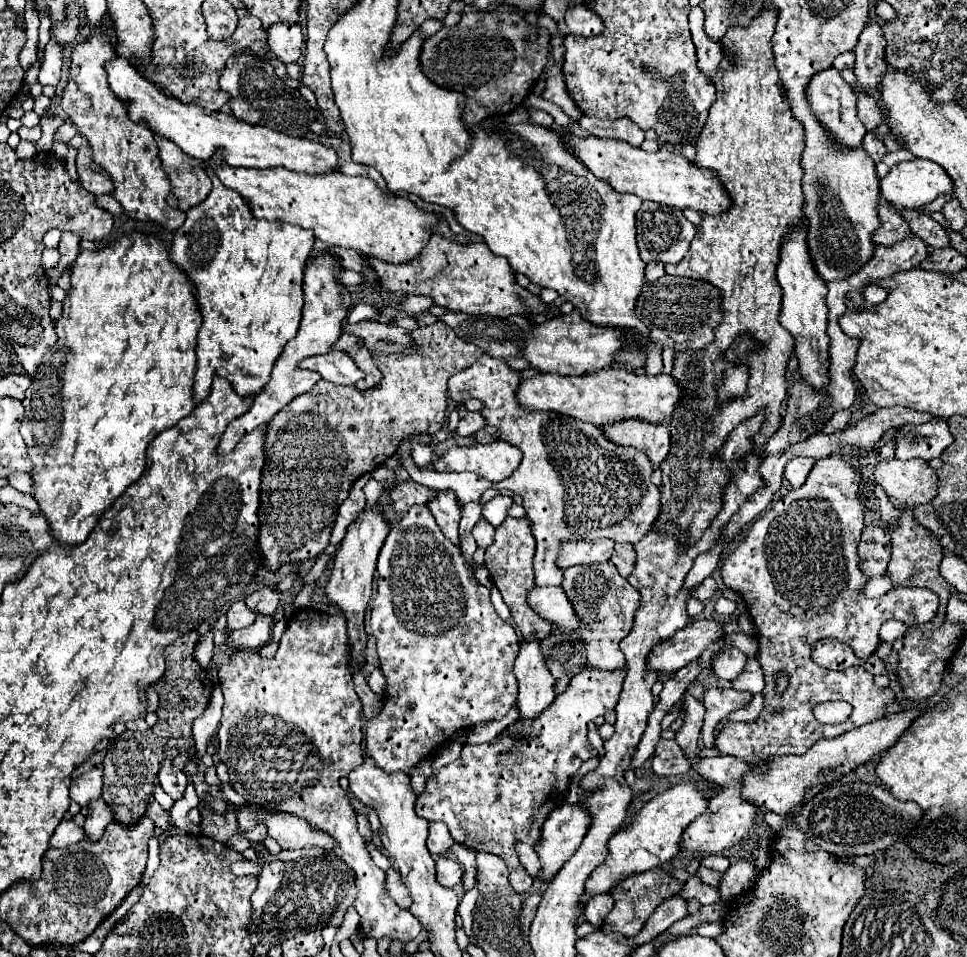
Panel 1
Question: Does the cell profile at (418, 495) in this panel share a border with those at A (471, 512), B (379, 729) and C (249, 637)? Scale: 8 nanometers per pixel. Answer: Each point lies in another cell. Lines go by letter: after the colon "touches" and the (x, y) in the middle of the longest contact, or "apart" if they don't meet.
A: apart
B: touches (412, 506)
C: apart

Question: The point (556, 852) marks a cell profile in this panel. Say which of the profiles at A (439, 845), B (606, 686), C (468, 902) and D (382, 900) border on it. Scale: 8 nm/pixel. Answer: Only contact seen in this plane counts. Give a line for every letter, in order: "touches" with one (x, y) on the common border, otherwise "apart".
A: apart
B: touches (544, 822)
C: apart
D: apart

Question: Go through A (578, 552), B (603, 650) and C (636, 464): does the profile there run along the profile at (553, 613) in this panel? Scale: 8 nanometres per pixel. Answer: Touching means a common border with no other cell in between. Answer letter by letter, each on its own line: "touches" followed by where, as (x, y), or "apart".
A: apart
B: touches (574, 607)
C: touches (547, 585)

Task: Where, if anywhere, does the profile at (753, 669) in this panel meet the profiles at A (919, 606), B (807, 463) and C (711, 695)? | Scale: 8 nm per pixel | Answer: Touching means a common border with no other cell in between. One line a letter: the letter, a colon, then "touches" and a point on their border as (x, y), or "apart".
A: touches (763, 673)
B: apart
C: touches (742, 690)

